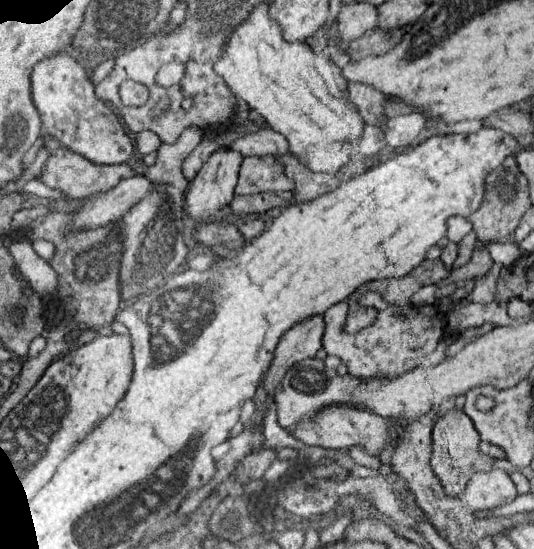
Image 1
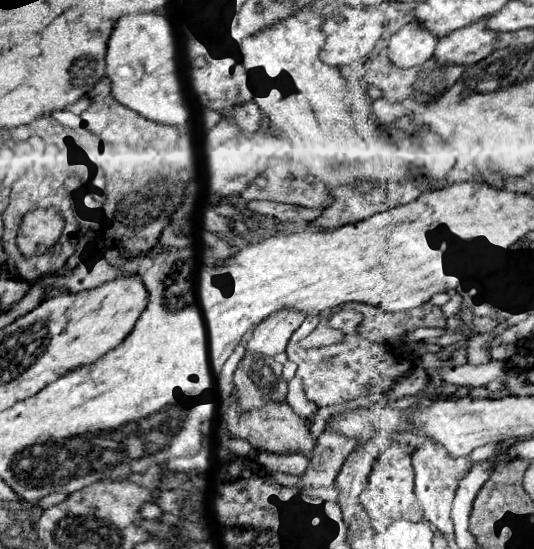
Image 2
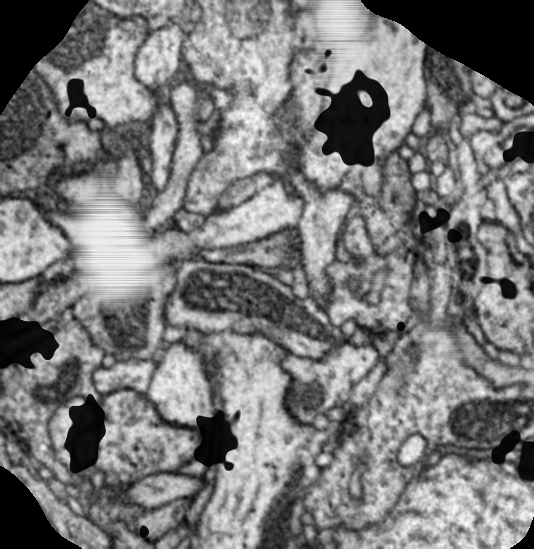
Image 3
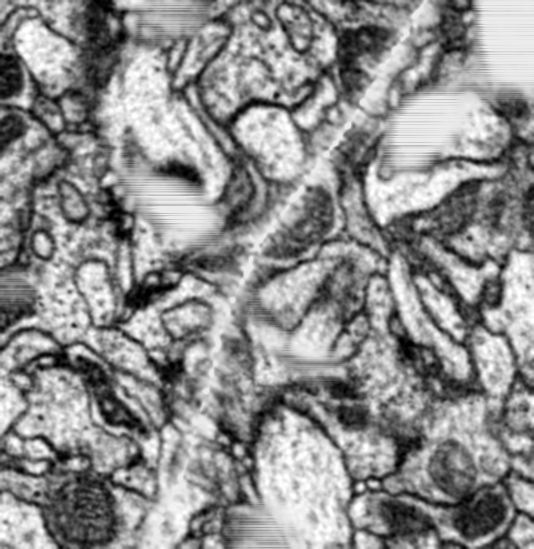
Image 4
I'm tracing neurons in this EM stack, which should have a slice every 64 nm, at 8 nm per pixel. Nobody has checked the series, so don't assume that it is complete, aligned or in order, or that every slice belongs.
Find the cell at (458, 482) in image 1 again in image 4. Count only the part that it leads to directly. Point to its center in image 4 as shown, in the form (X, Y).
(59, 402)

